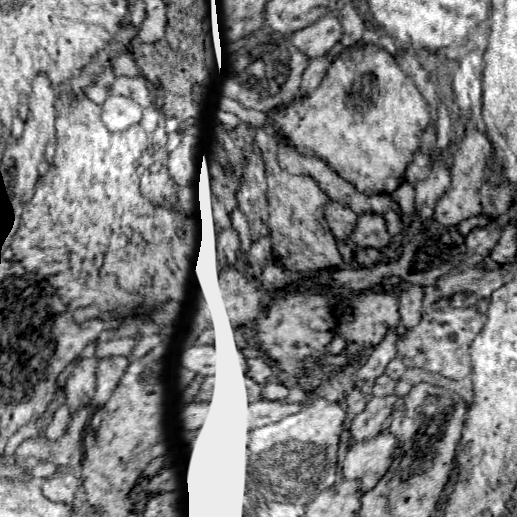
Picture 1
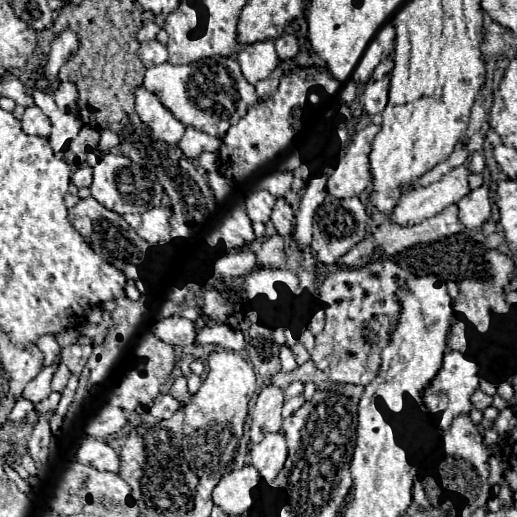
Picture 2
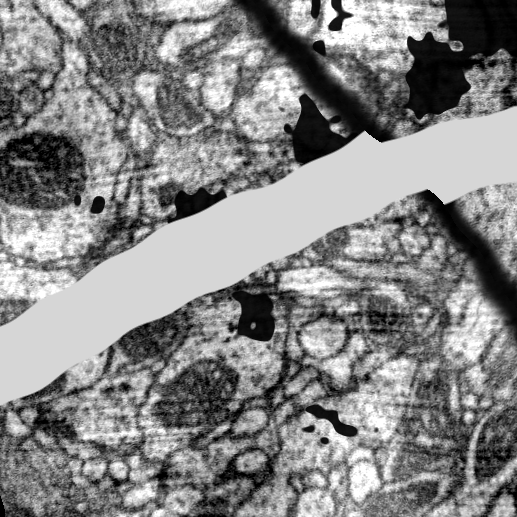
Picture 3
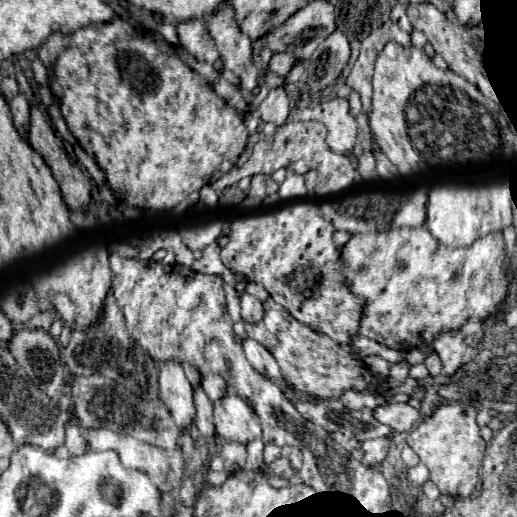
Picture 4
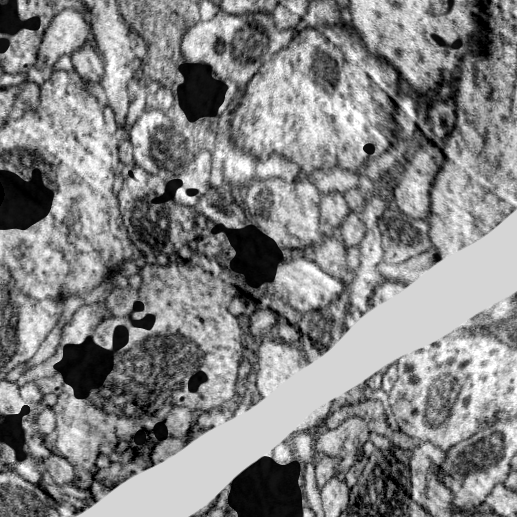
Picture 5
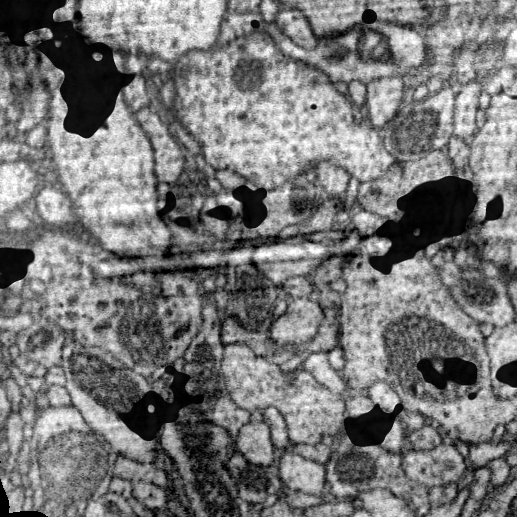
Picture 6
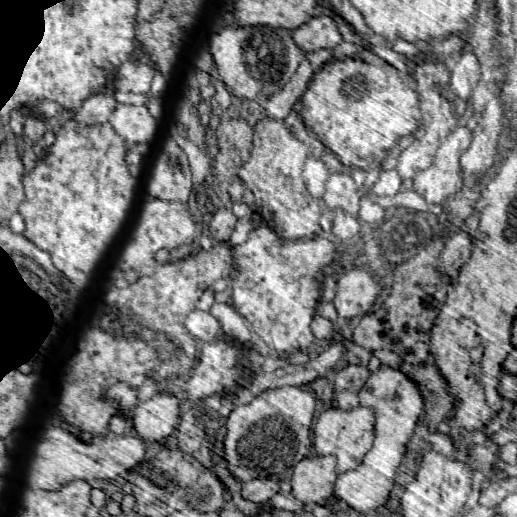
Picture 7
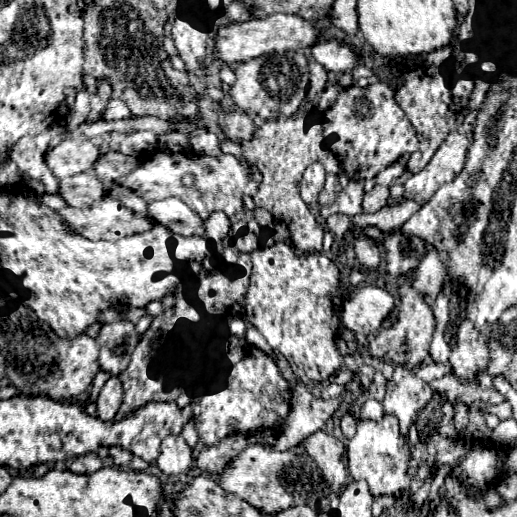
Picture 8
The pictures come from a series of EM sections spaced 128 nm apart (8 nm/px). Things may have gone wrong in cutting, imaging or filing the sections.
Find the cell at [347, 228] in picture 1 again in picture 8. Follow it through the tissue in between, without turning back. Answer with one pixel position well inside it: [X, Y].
[313, 181]

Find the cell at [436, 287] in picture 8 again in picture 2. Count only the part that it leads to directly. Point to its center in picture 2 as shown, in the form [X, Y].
[426, 203]

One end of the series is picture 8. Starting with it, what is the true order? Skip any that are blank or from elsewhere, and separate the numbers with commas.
8, 7, 1, 2, 5, 6, 3, 4

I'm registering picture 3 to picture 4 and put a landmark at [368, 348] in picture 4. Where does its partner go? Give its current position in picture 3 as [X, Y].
[152, 451]

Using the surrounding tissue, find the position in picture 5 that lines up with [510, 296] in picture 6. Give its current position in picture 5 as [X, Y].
[62, 312]

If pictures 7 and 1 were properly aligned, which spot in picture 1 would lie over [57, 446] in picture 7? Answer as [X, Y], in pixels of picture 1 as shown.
[84, 503]

